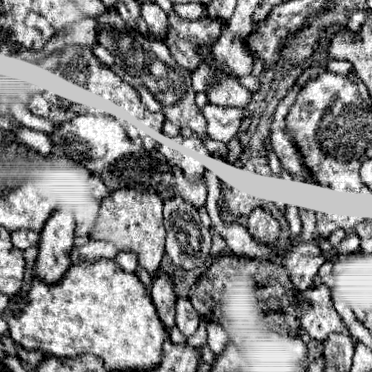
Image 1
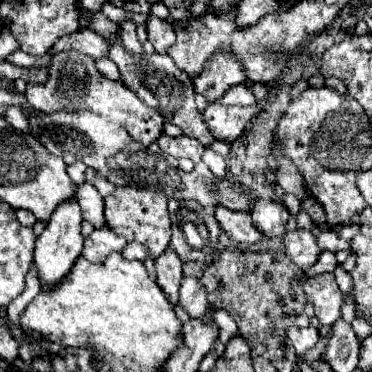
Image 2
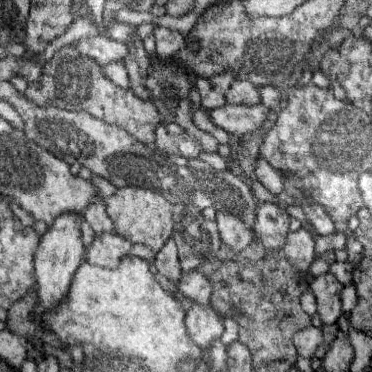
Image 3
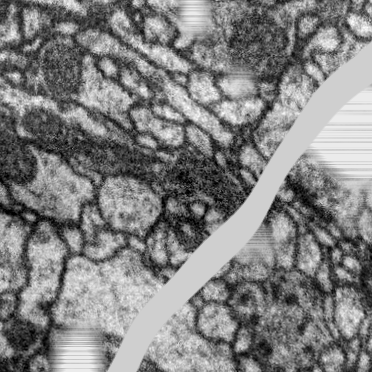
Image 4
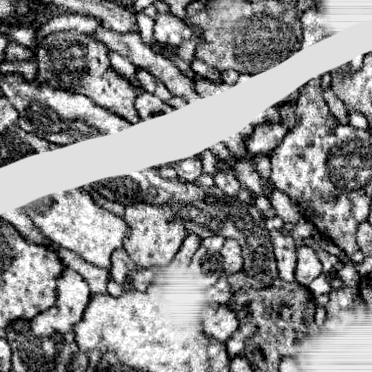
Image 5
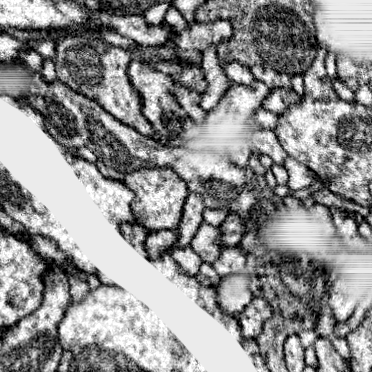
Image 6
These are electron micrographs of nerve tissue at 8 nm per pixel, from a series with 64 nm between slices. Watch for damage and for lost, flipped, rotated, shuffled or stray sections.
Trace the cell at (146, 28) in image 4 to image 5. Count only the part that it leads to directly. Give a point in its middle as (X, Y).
(170, 31)

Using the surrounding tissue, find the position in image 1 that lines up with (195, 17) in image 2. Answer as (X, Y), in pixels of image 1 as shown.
(197, 12)

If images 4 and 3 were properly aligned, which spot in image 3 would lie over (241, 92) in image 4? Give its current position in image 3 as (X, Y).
(249, 99)

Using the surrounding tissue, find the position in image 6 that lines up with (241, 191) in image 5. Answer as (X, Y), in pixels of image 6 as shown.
(249, 150)

